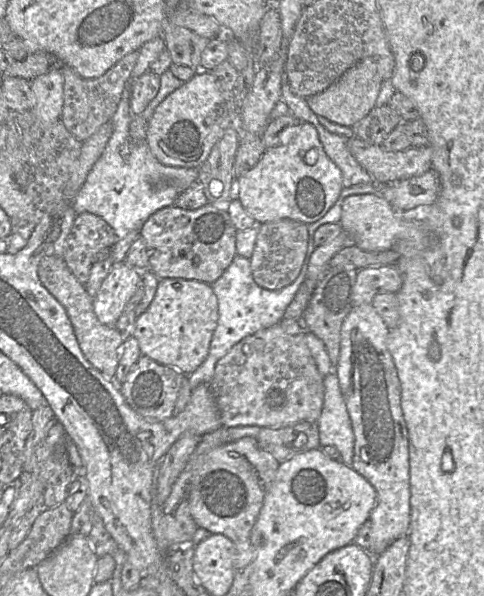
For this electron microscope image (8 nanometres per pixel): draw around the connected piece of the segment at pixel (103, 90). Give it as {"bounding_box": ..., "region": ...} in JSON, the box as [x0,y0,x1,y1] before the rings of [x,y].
{"bounding_box":[60,50,139,142],"region":[[[139,50],[124,56],[104,75],[86,79],[74,69],[62,66],[64,77],[64,103],[60,120],[67,130],[79,141],[84,142],[92,136],[101,125],[111,120],[122,99],[125,87],[132,79],[132,72],[138,60]]]}

